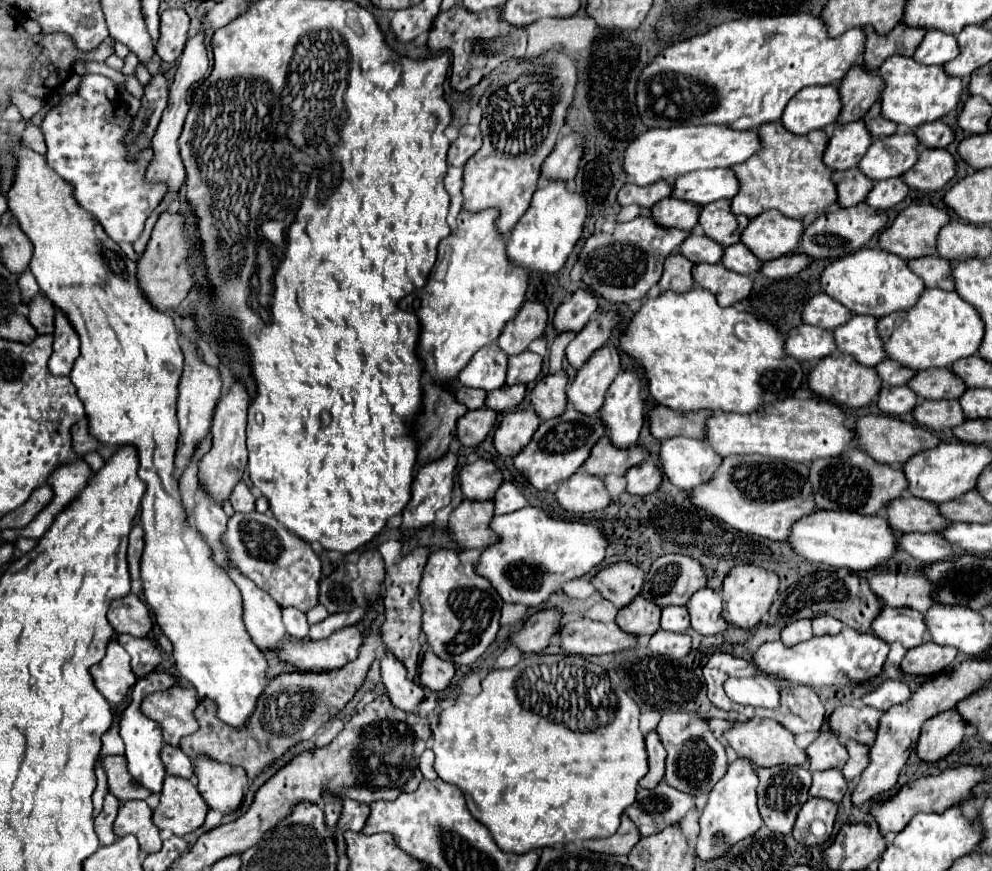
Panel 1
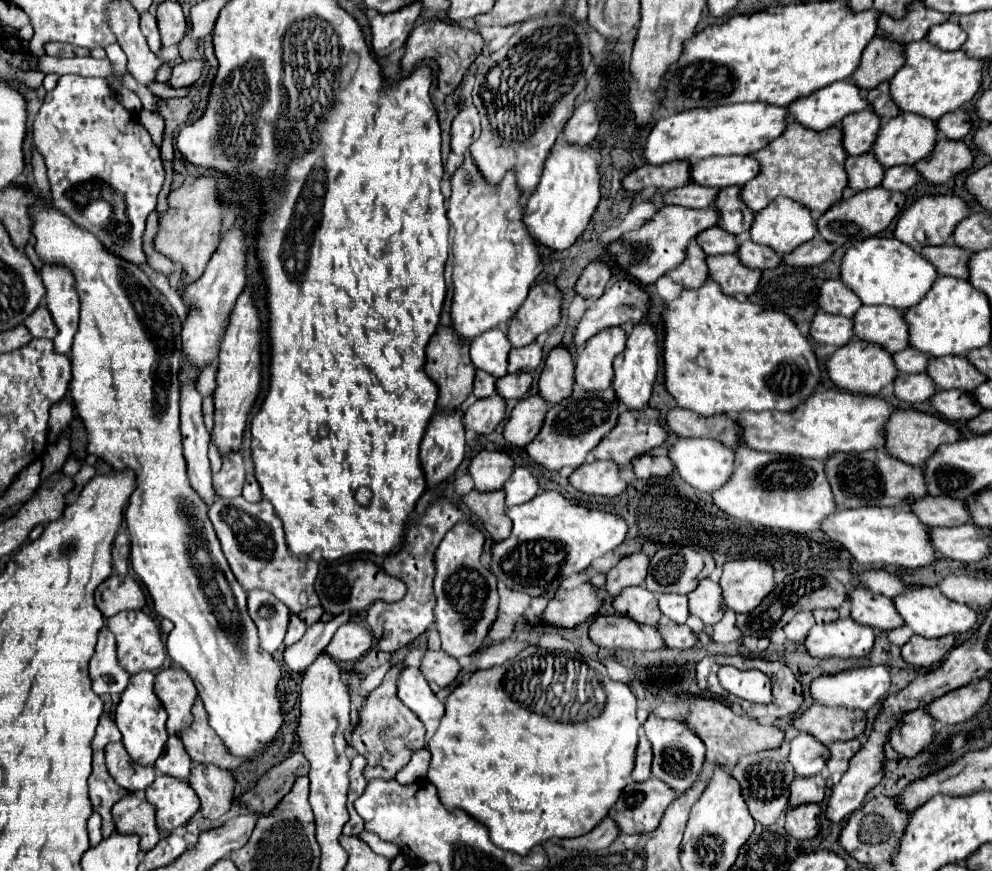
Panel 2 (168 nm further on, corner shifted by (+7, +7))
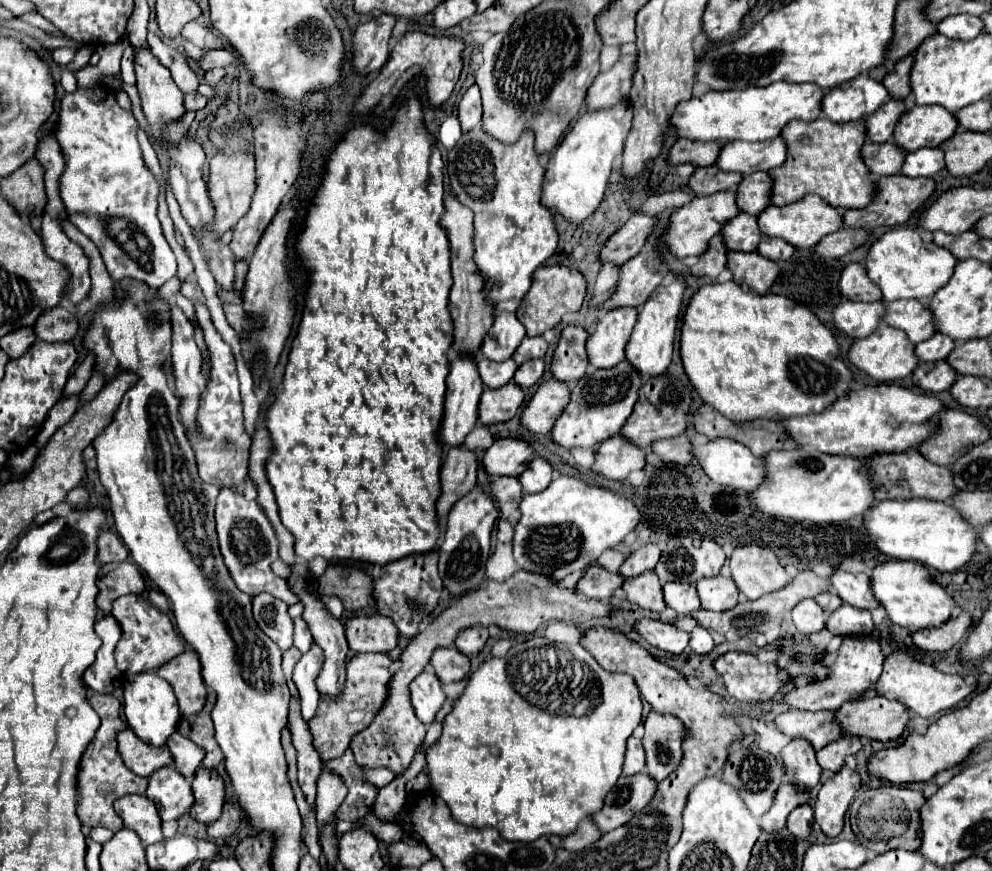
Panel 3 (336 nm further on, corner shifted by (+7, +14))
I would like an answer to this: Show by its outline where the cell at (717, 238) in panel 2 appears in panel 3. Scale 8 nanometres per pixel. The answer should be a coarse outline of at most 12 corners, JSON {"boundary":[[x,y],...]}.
{"boundary":[[739,213],[721,235],[729,251],[755,251],[757,217]]}

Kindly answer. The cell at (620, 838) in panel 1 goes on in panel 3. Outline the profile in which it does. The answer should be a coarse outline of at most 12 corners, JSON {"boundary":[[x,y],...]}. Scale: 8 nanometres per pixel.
{"boundary":[[593,819],[583,821],[573,835],[553,837],[553,847],[577,851],[599,841]]}

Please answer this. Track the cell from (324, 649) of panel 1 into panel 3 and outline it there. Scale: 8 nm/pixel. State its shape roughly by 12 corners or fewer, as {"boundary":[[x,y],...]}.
{"boundary":[[383,615],[347,619],[353,653],[387,653],[399,631]]}

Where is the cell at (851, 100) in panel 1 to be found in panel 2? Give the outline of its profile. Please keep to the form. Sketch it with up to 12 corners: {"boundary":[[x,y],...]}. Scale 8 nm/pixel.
{"boundary":[[877,36],[851,80],[871,90],[903,66],[903,46]]}

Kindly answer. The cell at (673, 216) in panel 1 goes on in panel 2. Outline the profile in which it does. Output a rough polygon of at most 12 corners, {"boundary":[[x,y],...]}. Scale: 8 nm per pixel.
{"boundary":[[687,184],[665,194],[665,204],[707,208],[719,188]]}

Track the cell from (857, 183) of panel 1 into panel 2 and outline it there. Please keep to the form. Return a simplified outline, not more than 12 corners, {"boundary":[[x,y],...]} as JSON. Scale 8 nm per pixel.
{"boundary":[[875,154],[849,156],[849,186],[867,190],[879,186],[883,168]]}

